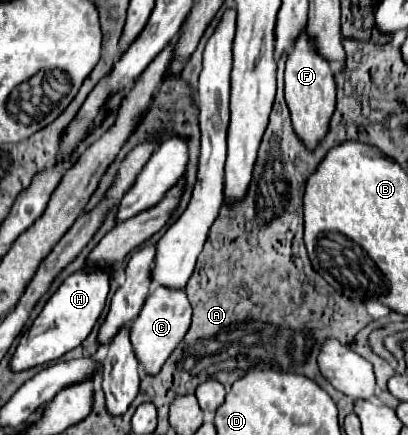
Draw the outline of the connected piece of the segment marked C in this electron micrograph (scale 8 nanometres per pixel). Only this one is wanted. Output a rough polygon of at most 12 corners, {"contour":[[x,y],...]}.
{"contour":[[152,287],[130,331],[148,375],[190,327],[184,289]]}

